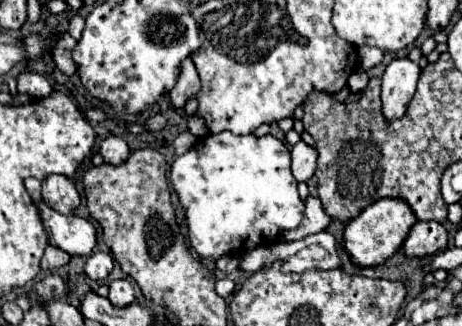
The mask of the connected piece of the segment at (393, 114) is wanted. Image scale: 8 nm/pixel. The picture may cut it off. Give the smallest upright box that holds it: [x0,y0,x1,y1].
[382,59,420,119]

